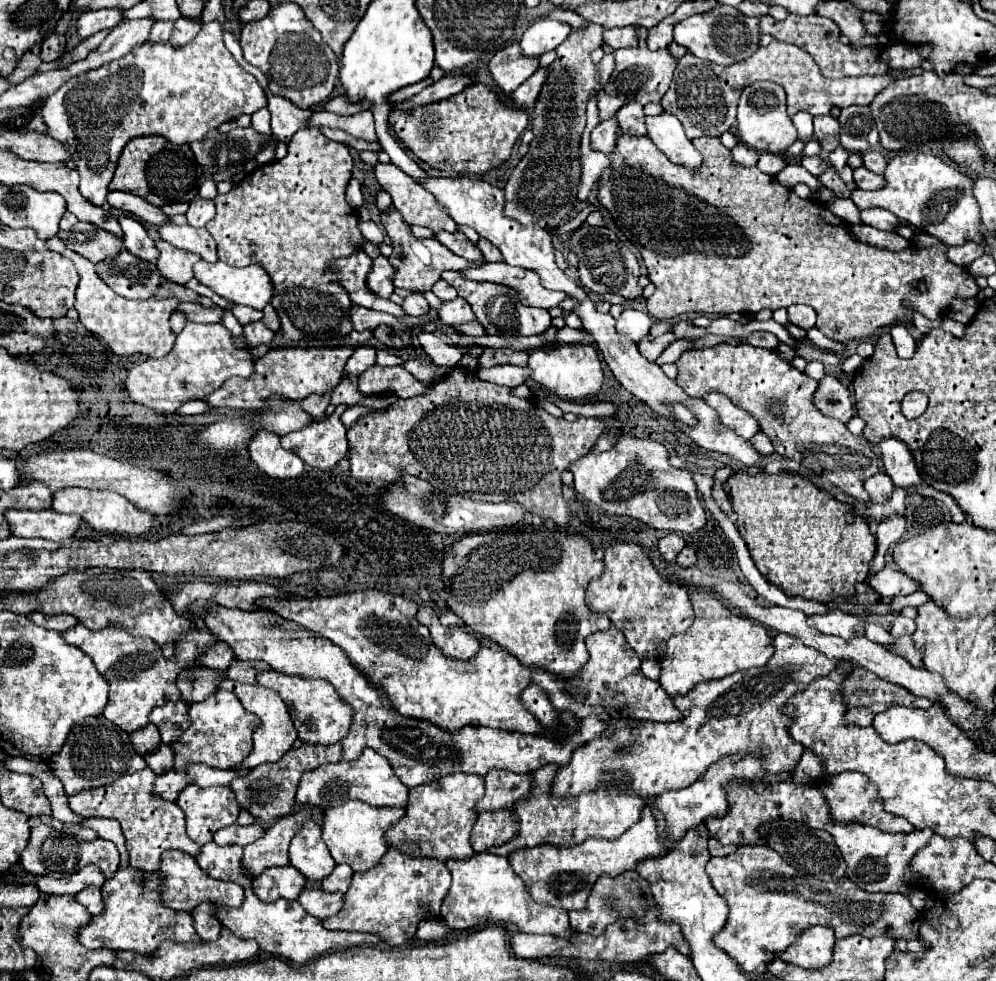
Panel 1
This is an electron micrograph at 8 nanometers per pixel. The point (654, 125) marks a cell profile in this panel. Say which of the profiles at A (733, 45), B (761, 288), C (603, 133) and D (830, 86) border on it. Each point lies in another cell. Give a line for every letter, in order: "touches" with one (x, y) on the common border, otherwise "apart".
A: apart
B: touches (676, 163)
C: apart
D: touches (680, 122)

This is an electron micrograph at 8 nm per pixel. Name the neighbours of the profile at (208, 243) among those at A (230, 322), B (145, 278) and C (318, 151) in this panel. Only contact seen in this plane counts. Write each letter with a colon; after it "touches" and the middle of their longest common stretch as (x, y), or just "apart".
A: apart
B: apart
C: touches (215, 242)

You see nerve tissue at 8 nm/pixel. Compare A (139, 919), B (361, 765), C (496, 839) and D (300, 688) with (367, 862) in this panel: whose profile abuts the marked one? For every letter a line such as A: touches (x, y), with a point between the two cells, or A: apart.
A: apart
B: touches (365, 803)
C: apart
D: apart

